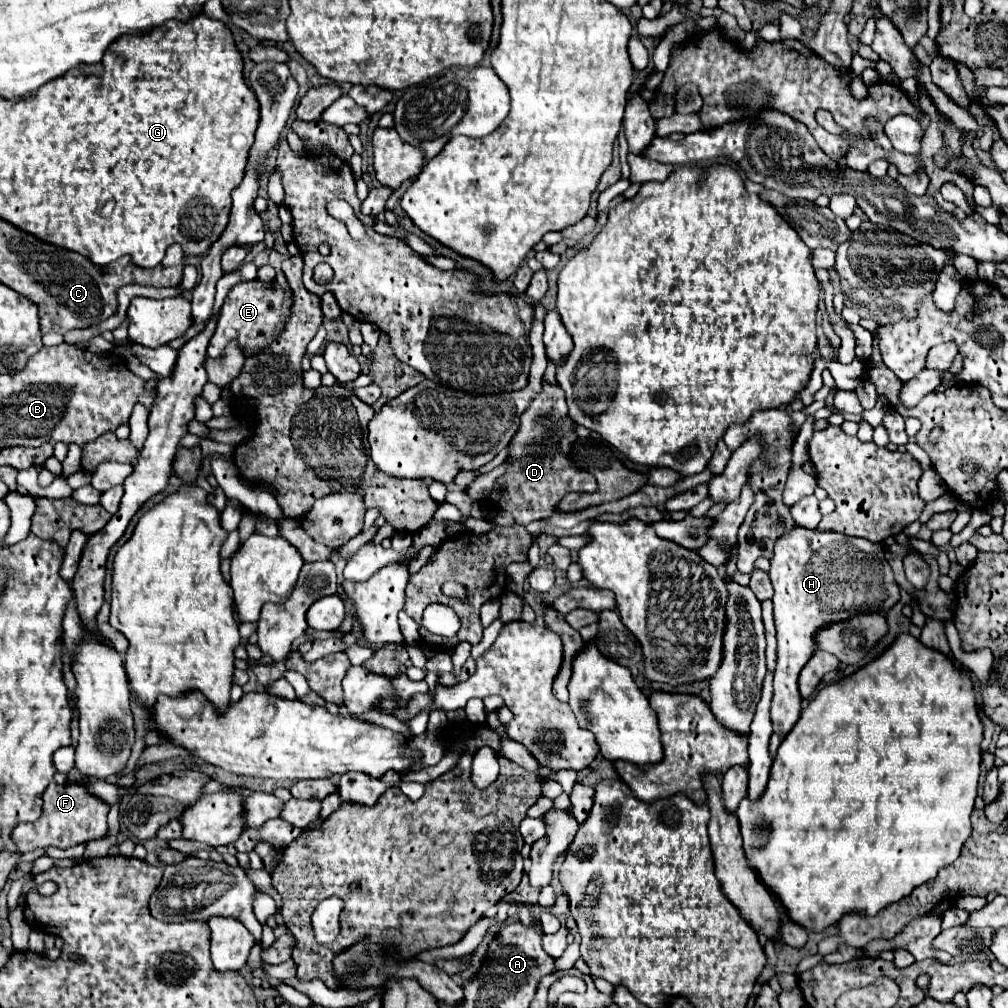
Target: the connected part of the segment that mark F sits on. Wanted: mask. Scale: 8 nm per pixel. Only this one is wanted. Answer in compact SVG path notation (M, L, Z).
M52 781L46 787L42 799L44 799L44 807L42 807L40 819L32 821L32 823L20 823L12 833L12 839L22 853L32 851L36 847L68 849L68 847L80 845L84 841L90 841L90 839L102 839L106 835L110 805L104 803L94 793L90 793L88 785L70 783L70 781L66 781L66 783Z

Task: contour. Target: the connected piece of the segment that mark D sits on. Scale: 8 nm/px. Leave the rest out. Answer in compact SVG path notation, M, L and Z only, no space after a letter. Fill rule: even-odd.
M542 379L542 391L530 403L520 417L520 427L508 445L508 469L494 483L490 503L514 515L516 523L528 525L542 517L550 517L560 499L572 491L592 493L596 491L596 479L590 473L580 473L572 465L572 445L578 439L574 431L576 423L568 417L564 391L556 383Z

